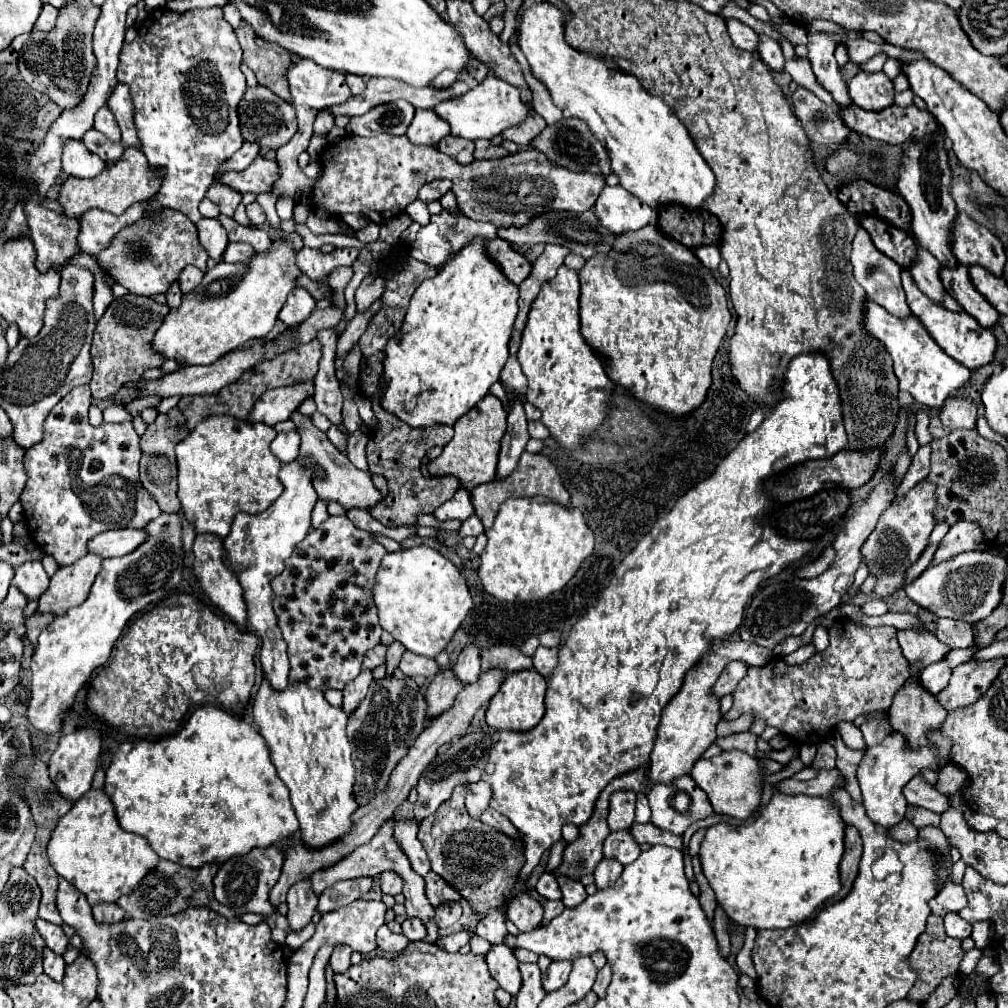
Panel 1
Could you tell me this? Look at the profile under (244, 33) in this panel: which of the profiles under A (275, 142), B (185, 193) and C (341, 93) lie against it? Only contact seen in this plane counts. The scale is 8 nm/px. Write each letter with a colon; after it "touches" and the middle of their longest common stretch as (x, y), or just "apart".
A: touches (274, 93)
B: touches (240, 45)
C: touches (287, 82)

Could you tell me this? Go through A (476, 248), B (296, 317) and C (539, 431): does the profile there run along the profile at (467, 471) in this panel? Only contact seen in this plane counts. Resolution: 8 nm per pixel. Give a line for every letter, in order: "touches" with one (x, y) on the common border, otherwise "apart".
A: touches (471, 408)
B: apart
C: apart

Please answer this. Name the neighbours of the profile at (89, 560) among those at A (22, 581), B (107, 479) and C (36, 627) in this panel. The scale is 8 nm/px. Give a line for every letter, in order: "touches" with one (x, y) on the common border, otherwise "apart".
A: touches (45, 590)
B: touches (74, 561)
C: touches (45, 613)

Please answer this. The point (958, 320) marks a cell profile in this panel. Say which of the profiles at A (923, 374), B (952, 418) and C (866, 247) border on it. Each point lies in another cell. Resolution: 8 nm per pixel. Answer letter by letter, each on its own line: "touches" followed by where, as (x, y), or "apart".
A: touches (938, 343)
B: apart
C: touches (905, 292)

